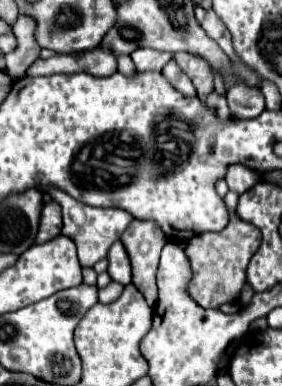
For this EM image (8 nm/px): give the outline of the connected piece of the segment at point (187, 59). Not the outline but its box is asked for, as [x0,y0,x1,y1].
[174,53,214,101]

